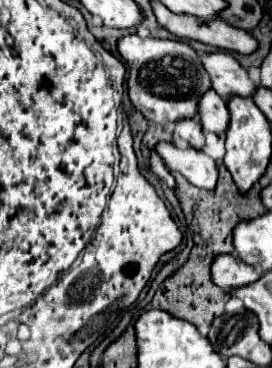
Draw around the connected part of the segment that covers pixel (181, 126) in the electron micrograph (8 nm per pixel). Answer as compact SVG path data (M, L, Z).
M178 121L176 123L176 129L174 129L176 135L180 135L182 139L186 139L194 149L202 149L204 147L204 135L202 135L202 125L198 121Z

